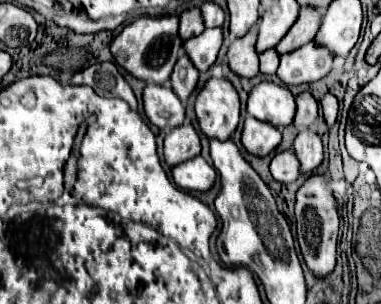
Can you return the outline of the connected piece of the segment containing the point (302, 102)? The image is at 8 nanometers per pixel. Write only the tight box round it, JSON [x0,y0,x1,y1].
[293,92,317,130]

